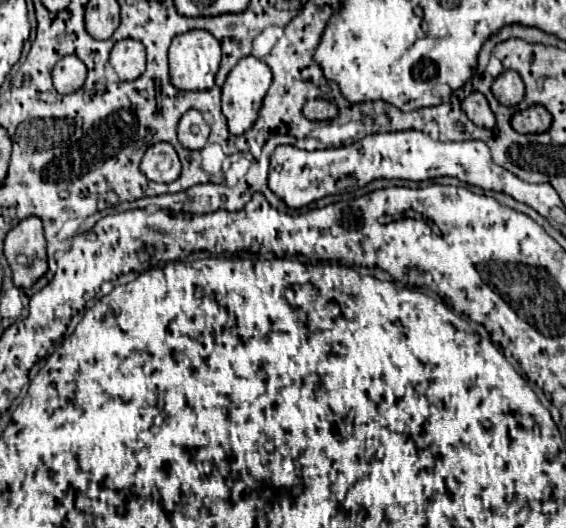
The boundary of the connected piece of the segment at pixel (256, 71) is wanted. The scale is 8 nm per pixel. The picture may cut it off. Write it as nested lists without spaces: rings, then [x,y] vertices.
[[[247,56],[247,58],[241,58],[235,68],[229,72],[227,80],[225,80],[225,86],[223,86],[223,114],[229,122],[229,132],[239,136],[243,132],[247,132],[255,122],[257,122],[257,114],[259,114],[259,108],[261,108],[261,102],[271,86],[271,80],[273,80],[273,74],[271,74],[271,68],[255,58],[255,56]]]

